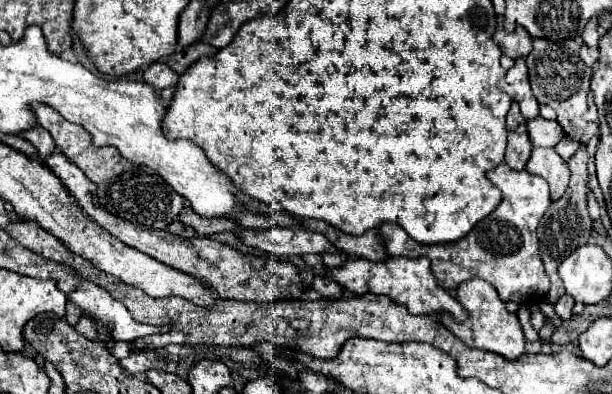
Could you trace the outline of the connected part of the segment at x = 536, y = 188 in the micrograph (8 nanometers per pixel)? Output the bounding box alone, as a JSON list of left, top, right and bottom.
[377,162,551,306]

